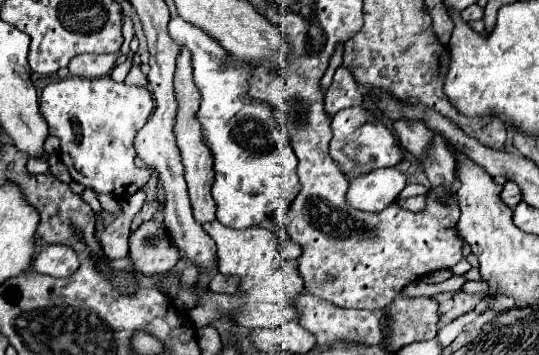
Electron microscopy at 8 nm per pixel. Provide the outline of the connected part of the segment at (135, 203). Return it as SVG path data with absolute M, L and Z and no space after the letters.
M136 192L134 196L122 200L122 210L114 218L112 224L108 224L102 234L98 236L98 242L102 246L102 252L106 258L126 258L128 256L128 236L130 236L130 224L132 218L146 200L145 192Z

